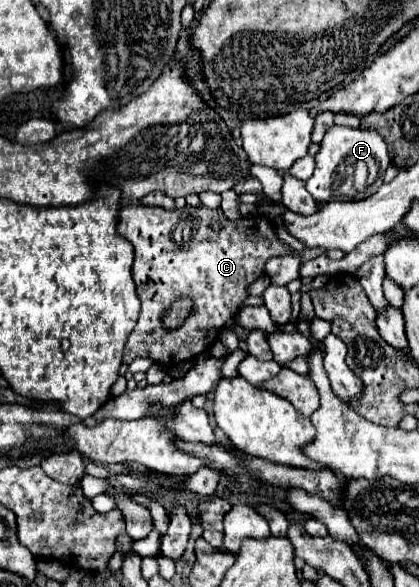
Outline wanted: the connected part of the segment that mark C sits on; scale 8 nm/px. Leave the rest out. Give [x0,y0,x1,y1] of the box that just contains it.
[117,204,293,366]

